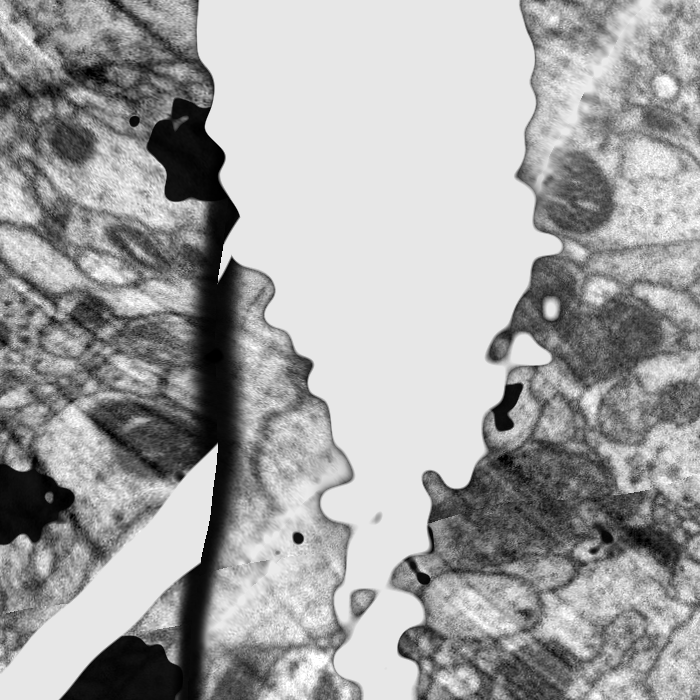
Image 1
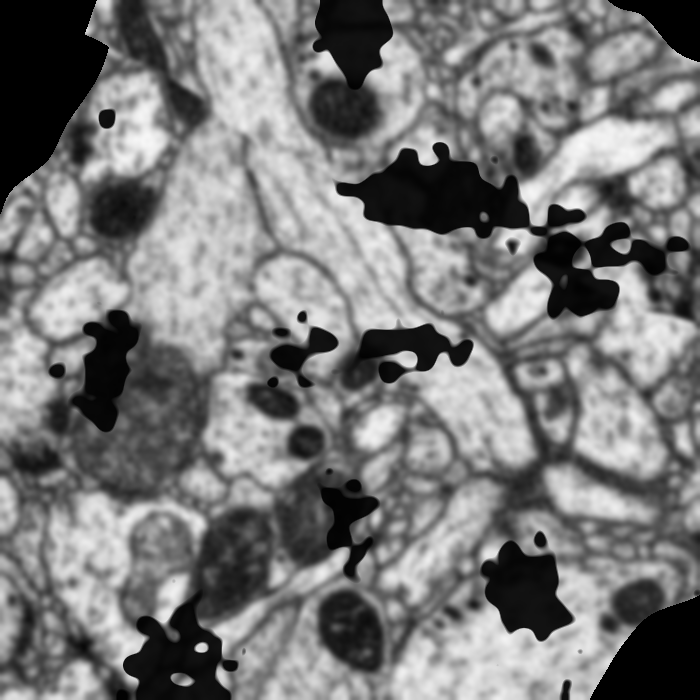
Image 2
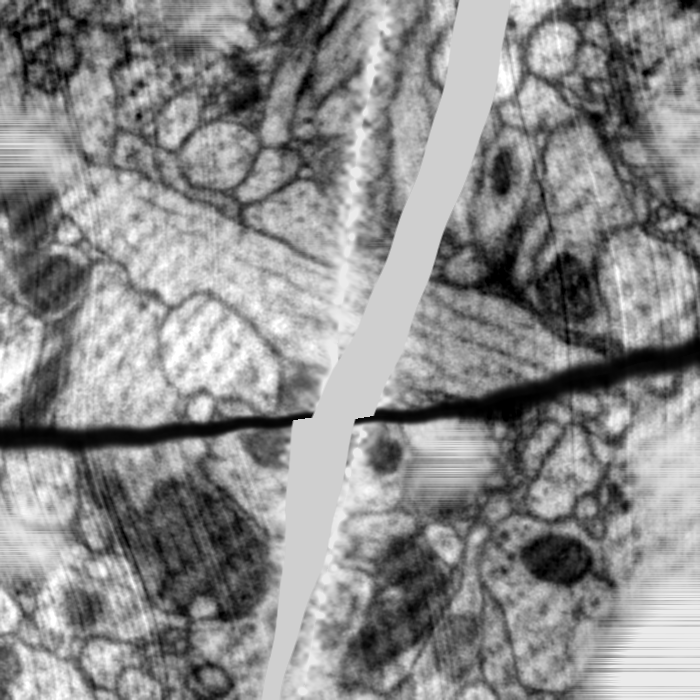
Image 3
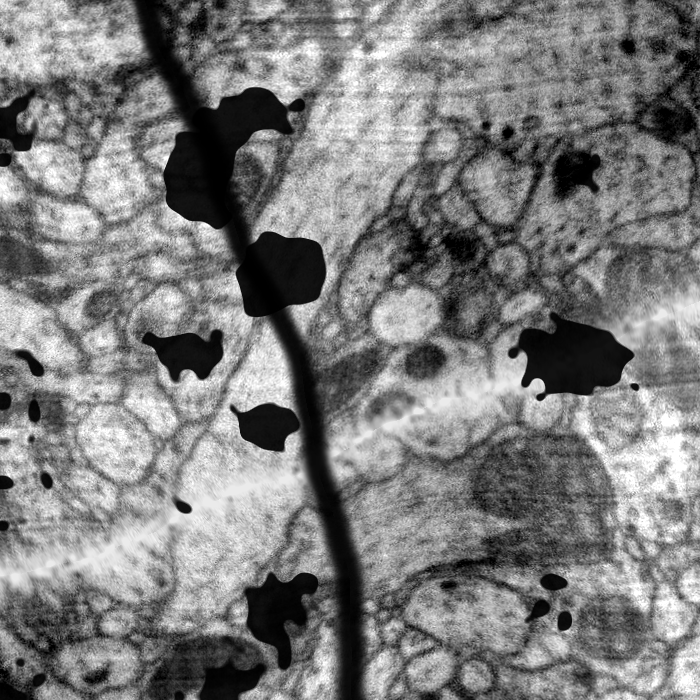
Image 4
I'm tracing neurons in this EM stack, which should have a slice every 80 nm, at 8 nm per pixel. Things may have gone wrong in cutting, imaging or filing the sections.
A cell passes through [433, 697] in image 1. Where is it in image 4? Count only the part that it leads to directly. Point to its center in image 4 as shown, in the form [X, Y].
[427, 672]

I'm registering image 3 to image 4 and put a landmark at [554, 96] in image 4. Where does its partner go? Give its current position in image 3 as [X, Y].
[645, 537]

